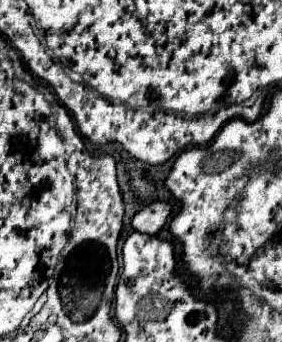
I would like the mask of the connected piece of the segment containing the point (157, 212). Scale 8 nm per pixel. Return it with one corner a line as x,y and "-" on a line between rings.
151,202
141,212
135,214
133,228
137,232
157,234
165,226
169,216
171,216
171,204
167,204
167,202

